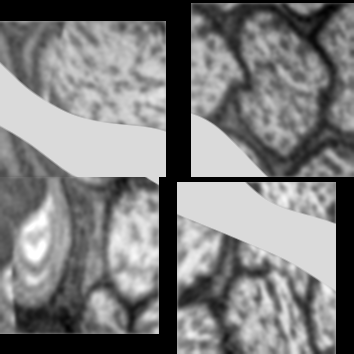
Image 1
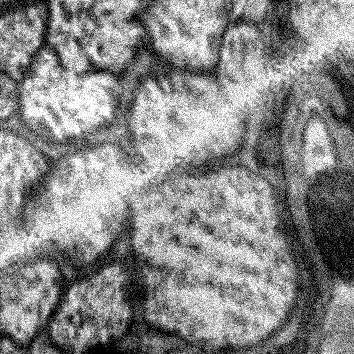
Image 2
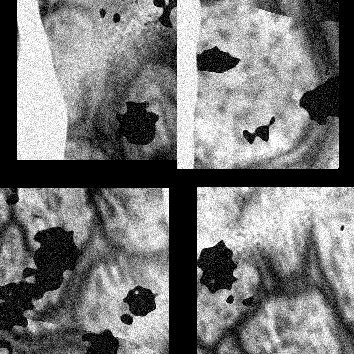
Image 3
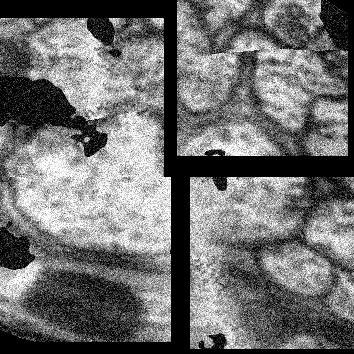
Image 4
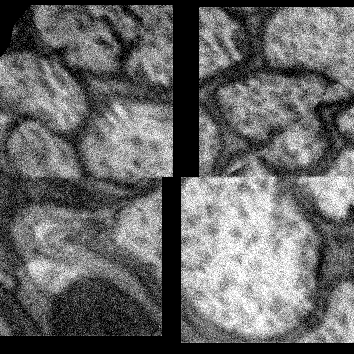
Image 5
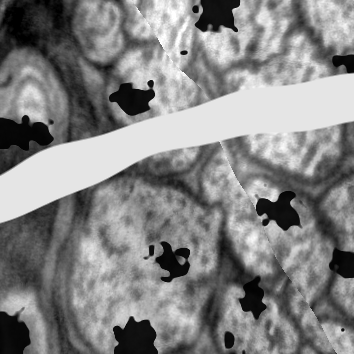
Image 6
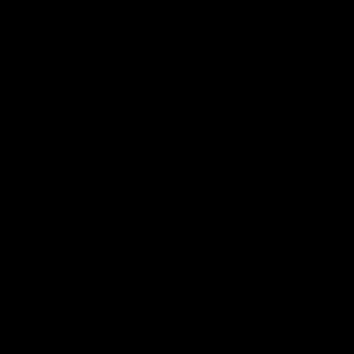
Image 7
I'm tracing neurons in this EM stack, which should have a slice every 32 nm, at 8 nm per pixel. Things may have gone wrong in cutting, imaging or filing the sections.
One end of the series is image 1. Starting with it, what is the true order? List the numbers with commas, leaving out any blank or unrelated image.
1, 6, 5, 2, 3, 4

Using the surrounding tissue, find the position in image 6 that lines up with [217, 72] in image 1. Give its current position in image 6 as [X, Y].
[198, 225]

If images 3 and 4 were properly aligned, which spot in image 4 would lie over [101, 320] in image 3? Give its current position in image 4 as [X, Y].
[239, 141]

